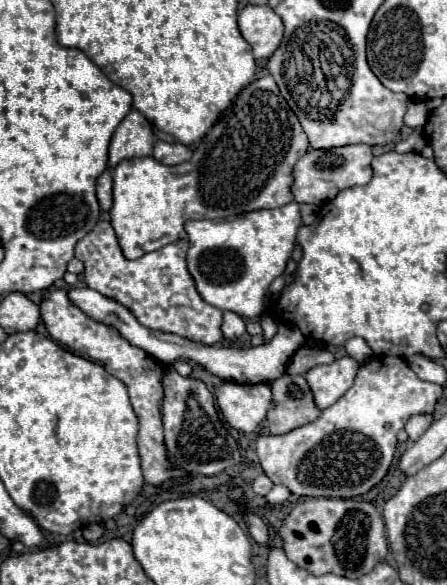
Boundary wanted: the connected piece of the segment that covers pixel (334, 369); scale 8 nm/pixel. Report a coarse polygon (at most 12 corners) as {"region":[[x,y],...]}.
{"region":[[349,355],[309,369],[305,379],[327,409],[353,385],[359,363]]}

